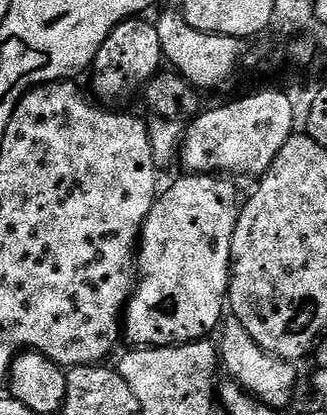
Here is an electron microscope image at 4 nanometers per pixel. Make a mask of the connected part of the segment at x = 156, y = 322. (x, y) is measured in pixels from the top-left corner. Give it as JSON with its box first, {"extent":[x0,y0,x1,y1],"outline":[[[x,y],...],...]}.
{"extent":[123,172,239,348],"outline":[[[192,172],[184,175],[186,178],[178,180],[174,186],[169,186],[160,191],[159,197],[153,203],[147,220],[141,226],[139,245],[135,250],[136,282],[128,302],[123,311],[123,338],[133,348],[148,348],[150,346],[181,346],[184,342],[199,342],[210,337],[209,333],[216,331],[222,325],[221,313],[227,310],[227,291],[229,288],[229,261],[231,260],[231,240],[235,232],[237,215],[239,213],[239,198],[237,202],[237,186],[232,177],[219,174],[195,174]]]}

